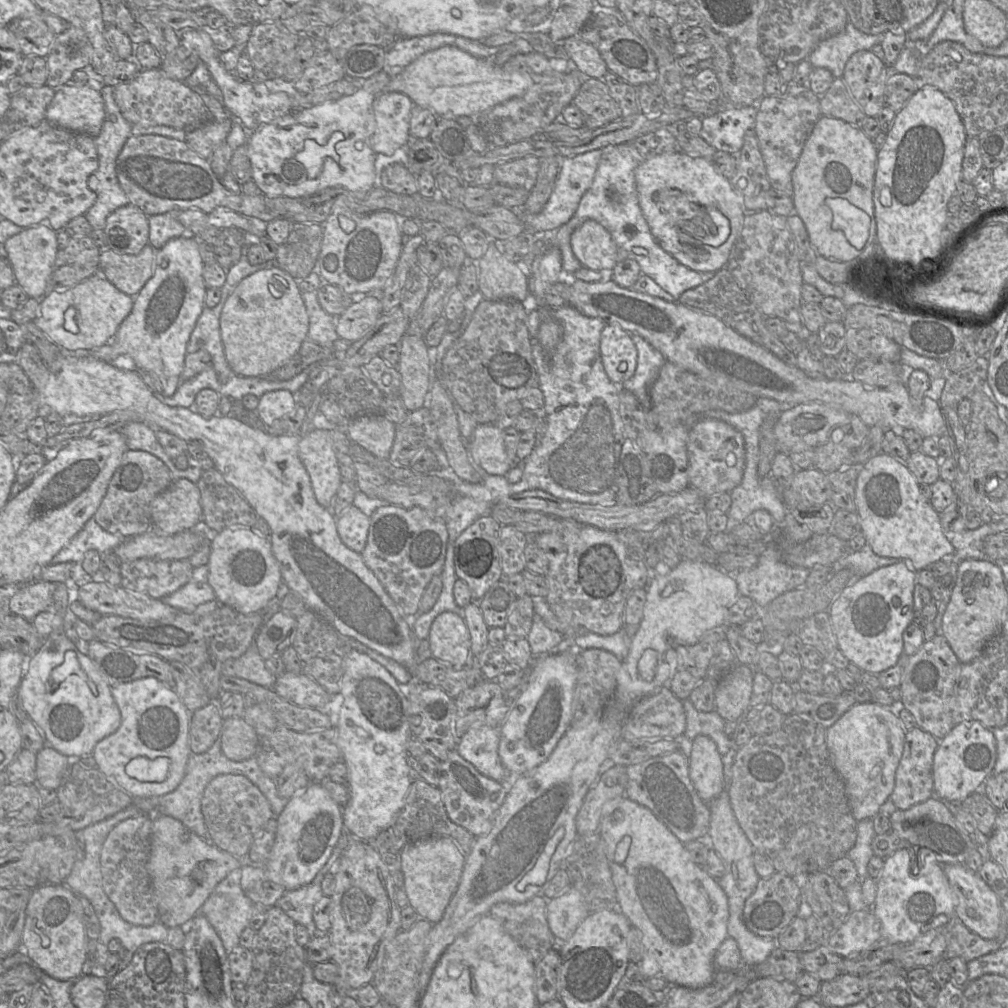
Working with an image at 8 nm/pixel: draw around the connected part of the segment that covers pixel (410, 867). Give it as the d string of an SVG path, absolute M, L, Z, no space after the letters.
M446 836L424 838L407 844L401 850L401 869L405 879L405 891L409 904L419 918L439 922L456 892L462 876L465 855L454 840Z

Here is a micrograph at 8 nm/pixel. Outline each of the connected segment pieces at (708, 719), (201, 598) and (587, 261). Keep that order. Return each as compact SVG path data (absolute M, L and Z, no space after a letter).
M689 699L683 700L683 707L686 715L686 729L678 739L679 750L689 757L691 753L691 742L698 735L711 738L720 755L723 757L732 747L733 742L728 739L724 732L725 720L716 710L711 712L700 712L695 709Z
M207 564L194 568L191 579L184 586L161 600L183 612L193 613L199 605L216 599L208 574Z
M586 220L578 226L570 239L572 251L582 267L600 271L604 269L613 270L617 261L617 248L609 231L595 220Z

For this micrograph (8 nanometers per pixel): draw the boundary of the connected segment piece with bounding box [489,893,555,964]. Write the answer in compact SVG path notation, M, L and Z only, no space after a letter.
M543 893L518 904L498 902L489 911L535 964L555 943L547 921L547 903Z

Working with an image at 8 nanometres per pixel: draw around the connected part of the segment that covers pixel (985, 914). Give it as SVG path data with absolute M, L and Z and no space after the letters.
M943 864L942 868L956 896L956 916L968 929L980 937L995 938L1000 927L1001 899L977 872L969 870L964 864Z

